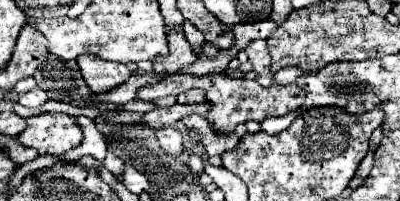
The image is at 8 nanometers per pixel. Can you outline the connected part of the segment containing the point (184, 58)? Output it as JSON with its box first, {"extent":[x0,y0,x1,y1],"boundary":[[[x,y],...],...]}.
{"extent":[152,24,196,72],"boundary":[[[166,24],[166,32],[168,32],[170,54],[152,60],[154,72],[178,72],[196,60],[196,54],[192,52],[192,48],[188,44],[182,26],[168,26]]]}

